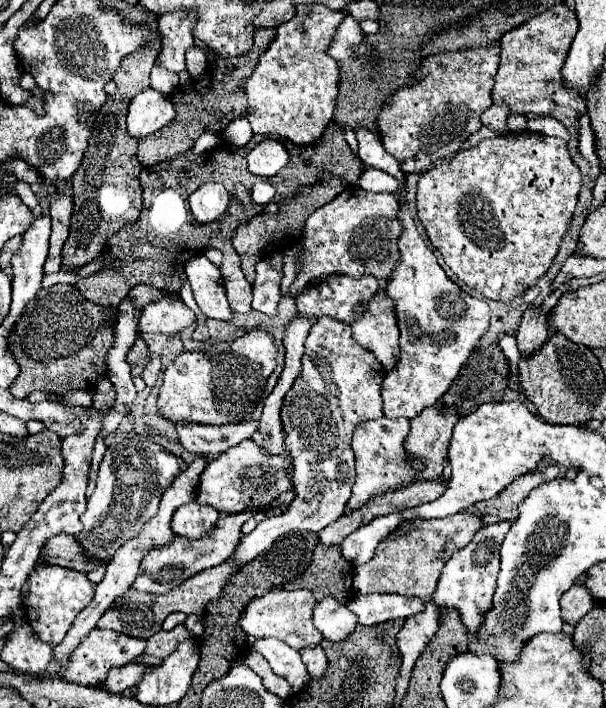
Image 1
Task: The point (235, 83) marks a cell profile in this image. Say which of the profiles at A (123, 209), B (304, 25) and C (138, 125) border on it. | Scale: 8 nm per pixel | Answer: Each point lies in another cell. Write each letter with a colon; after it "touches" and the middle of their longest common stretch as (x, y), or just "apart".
A: touches (137, 156)
B: touches (252, 71)
C: touches (164, 125)

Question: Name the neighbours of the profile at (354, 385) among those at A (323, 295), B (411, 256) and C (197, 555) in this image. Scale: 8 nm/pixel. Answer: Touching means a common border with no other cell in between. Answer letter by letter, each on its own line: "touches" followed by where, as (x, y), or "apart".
A: touches (333, 317)
B: touches (380, 394)
C: touches (236, 545)

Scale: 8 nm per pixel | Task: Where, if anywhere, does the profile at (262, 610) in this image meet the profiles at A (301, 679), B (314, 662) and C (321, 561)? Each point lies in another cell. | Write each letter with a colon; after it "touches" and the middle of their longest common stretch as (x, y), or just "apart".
A: touches (276, 638)
B: touches (309, 646)
C: touches (301, 588)

